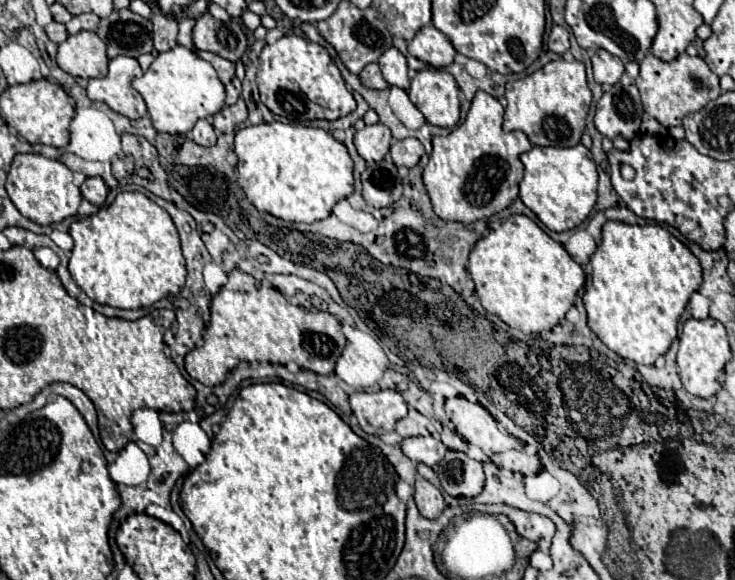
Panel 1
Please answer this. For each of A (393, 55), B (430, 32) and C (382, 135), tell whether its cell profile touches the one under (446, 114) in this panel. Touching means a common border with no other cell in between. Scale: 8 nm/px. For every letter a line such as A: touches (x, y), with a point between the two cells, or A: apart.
A: touches (410, 82)
B: touches (437, 68)
C: apart

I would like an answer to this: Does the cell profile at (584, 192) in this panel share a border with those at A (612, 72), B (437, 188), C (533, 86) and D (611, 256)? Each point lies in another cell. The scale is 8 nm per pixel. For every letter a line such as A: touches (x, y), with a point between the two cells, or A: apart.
A: apart
B: touches (523, 169)
C: touches (556, 146)
D: apart

